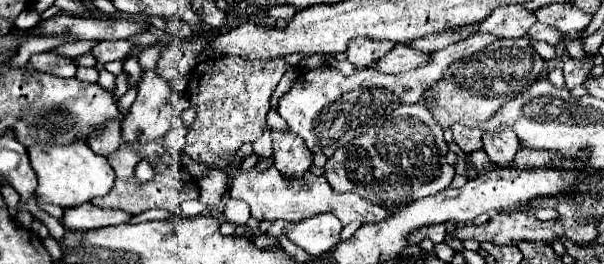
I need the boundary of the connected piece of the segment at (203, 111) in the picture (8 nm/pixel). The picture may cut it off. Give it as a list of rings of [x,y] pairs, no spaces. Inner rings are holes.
[[[239,56],[209,58],[197,64],[187,86],[189,102],[197,112],[187,134],[187,156],[209,168],[231,166],[235,152],[245,142],[255,142],[267,128],[265,114],[271,108],[269,98],[287,68],[283,58],[245,60]]]

